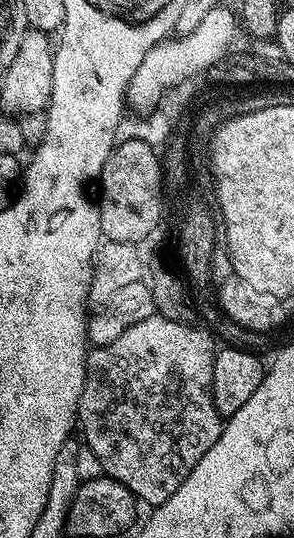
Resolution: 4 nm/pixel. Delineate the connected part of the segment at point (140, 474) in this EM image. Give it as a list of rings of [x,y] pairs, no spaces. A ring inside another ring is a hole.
[[[155,313],[143,321],[132,323],[124,333],[115,337],[113,343],[93,347],[85,356],[85,388],[81,394],[81,406],[77,408],[79,431],[85,434],[84,446],[89,447],[91,453],[95,453],[95,457],[99,457],[101,470],[108,478],[127,485],[127,489],[131,489],[136,499],[142,504],[149,503],[150,508],[155,508],[160,503],[166,503],[169,500],[171,493],[175,493],[175,489],[179,489],[179,485],[187,481],[191,469],[199,465],[203,453],[207,453],[207,449],[211,449],[211,445],[215,445],[215,441],[219,441],[221,436],[223,416],[217,412],[213,404],[213,357],[215,354],[213,343],[215,344],[215,339],[204,326],[201,326],[202,328],[197,326],[180,323]]]

